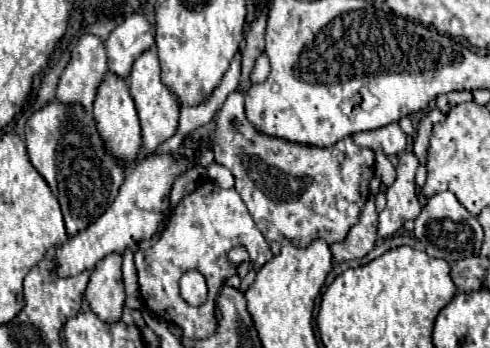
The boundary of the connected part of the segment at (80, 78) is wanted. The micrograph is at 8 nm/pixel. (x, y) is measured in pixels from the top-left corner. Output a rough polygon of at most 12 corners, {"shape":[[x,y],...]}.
{"shape":[[84,35],[60,77],[56,99],[92,111],[108,73],[104,43]]}

